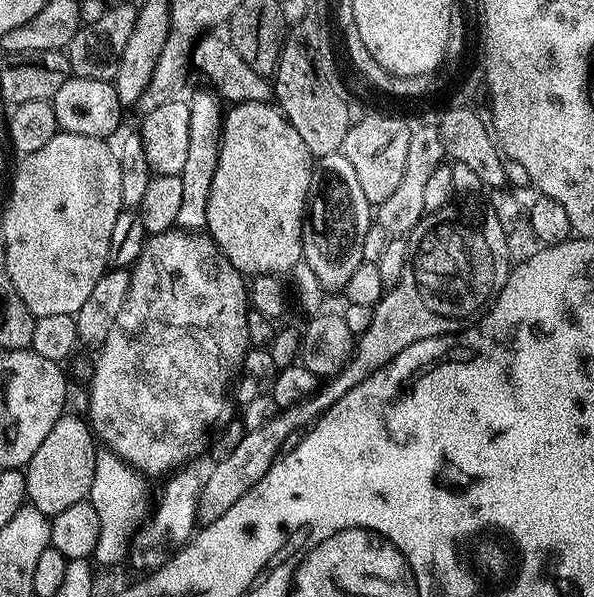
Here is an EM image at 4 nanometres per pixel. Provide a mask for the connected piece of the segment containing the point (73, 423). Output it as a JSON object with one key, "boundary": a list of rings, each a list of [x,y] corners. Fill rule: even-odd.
{"boundary":[[[70,413],[63,414],[25,466],[27,500],[46,516],[55,517],[90,494],[98,445],[94,443],[96,437],[91,426],[87,425]]]}

